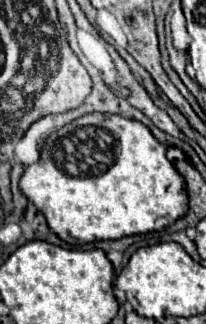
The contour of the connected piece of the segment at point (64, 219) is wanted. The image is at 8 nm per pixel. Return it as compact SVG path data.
M86 114L44 140L40 160L24 168L20 190L44 214L48 228L68 244L162 230L188 208L184 180L164 152L166 146L136 120Z

